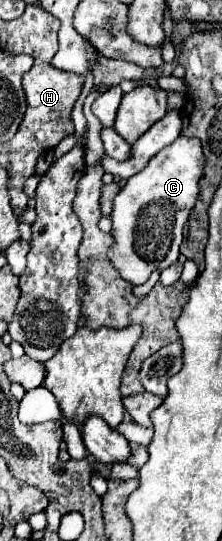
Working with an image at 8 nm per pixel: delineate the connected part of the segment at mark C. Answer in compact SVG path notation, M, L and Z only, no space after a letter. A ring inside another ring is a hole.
M178 136L176 142L160 150L144 170L128 178L128 182L122 186L122 190L114 198L114 212L112 212L112 236L114 246L108 250L108 256L120 276L132 284L144 284L148 276L154 270L164 270L170 264L178 260L178 250L182 244L182 228L190 216L190 210L196 204L196 198L200 194L200 178L204 176L204 154L198 138L186 138Z

